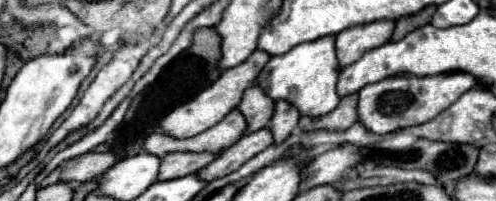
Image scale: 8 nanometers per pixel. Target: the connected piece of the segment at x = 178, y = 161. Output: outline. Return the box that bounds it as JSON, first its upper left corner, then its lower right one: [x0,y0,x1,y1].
[157,152,217,180]

